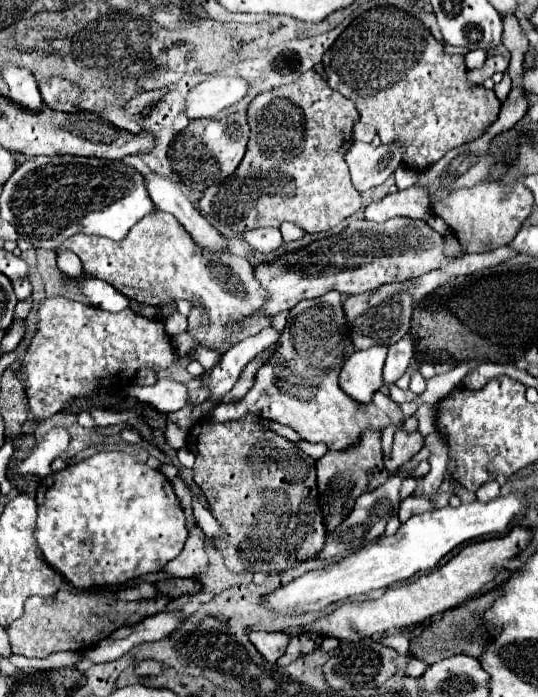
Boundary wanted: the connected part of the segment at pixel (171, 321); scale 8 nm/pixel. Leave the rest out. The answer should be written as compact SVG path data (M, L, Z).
M173 310L169 316L165 316L165 330L169 336L177 336L181 332L187 330L187 318L183 314L179 314L177 310Z

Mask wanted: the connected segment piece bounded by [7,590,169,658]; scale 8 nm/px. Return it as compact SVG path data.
M59 590L55 596L27 598L23 616L17 618L11 626L7 626L7 634L13 654L21 654L27 658L45 658L53 652L65 652L65 650L89 650L99 640L111 636L111 632L123 626L133 626L143 618L161 612L167 604L169 604L167 598L123 602L123 600L109 600L105 596L89 592Z

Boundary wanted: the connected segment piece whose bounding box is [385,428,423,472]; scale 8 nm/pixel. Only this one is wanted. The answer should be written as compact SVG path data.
M399 428L395 432L395 440L393 440L393 450L391 454L385 458L385 466L389 472L397 470L401 464L409 462L419 450L423 448L423 436L413 430L413 432L407 432L405 428Z

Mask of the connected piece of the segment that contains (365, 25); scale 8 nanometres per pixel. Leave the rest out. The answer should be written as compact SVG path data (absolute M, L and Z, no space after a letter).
M391 6L367 10L349 24L329 52L325 52L323 66L329 86L353 100L361 114L361 120L353 128L353 138L371 142L379 136L381 144L399 142L403 148L403 166L411 170L423 170L443 158L449 150L479 138L485 128L495 122L501 106L493 90L469 84L463 56L447 56L443 44L439 44L415 16Z

